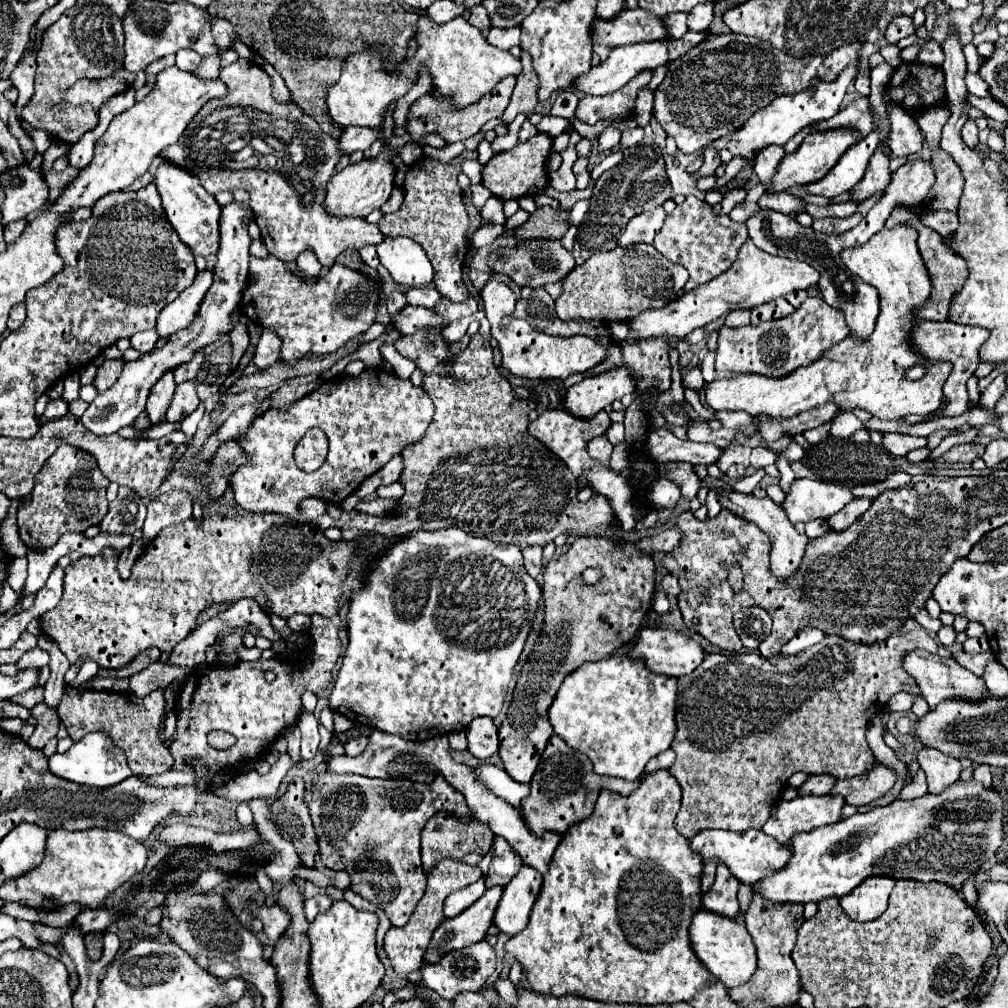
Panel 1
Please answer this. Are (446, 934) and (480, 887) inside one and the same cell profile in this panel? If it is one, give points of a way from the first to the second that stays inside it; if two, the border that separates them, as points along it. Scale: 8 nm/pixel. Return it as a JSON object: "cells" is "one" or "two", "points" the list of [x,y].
{"cells":"two","points":[[446,918],[462,915],[463,911],[471,907],[477,899],[480,899],[488,888]]}

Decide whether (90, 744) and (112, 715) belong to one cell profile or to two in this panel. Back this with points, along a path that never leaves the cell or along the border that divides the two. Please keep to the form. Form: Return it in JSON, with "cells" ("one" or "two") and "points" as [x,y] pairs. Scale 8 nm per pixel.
{"cells":"two","points":[[74,742],[79,741],[79,739],[92,732],[108,733],[110,738],[113,739],[114,744],[125,750],[129,767],[134,774]]}

